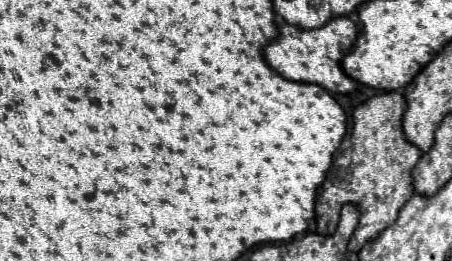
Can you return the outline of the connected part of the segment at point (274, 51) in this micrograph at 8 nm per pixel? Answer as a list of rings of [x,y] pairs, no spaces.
[[[337,16],[329,24],[317,30],[301,30],[297,26],[281,26],[279,36],[265,48],[265,58],[273,70],[293,82],[319,84],[335,94],[351,94],[357,90],[357,82],[343,72],[343,58],[351,52],[357,40],[357,26],[347,16]]]

